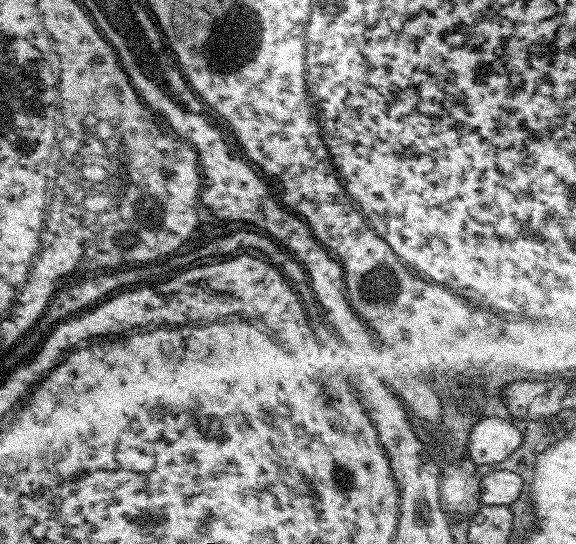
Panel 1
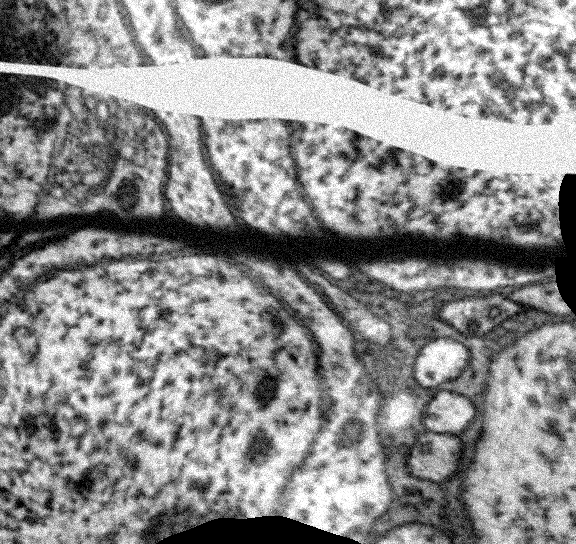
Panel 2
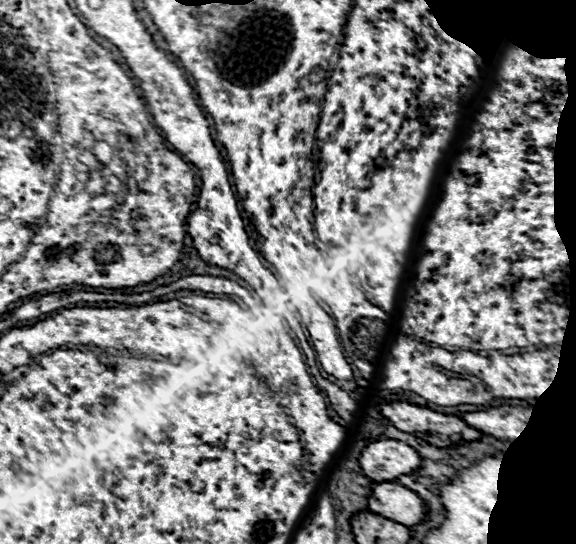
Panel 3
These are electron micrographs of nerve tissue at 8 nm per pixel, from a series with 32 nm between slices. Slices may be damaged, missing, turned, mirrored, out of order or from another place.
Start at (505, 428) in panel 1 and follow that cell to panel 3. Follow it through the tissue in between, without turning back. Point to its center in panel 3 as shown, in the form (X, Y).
(388, 459)

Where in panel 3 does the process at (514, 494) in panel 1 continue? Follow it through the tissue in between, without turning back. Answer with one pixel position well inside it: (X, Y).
(398, 503)

